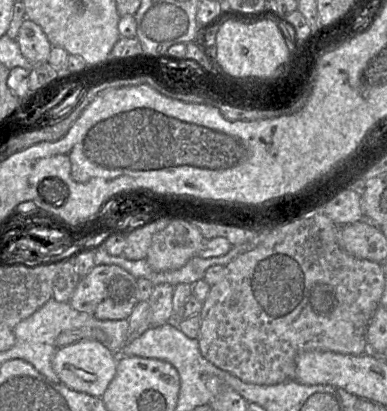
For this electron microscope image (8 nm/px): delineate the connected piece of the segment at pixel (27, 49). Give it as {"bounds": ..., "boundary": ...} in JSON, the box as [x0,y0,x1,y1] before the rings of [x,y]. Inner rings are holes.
{"bounds":[16,19,52,65],"boundary":[[[25,19],[20,26],[16,38],[21,53],[33,65],[48,62],[52,45],[43,29],[29,19]]]}

